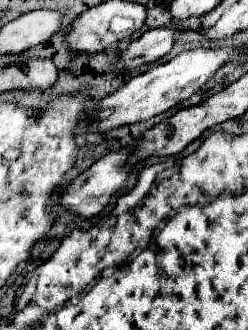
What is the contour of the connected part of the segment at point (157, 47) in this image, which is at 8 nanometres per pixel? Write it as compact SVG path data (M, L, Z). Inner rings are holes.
M188 18L184 22L172 22L172 24L174 24L172 28L154 28L154 30L144 32L124 52L118 54L118 62L110 70L114 70L114 72L134 70L134 68L140 68L144 64L160 60L174 46L174 36L178 34L176 26L180 26L182 30L186 30L186 28L198 30L200 28L200 18Z

